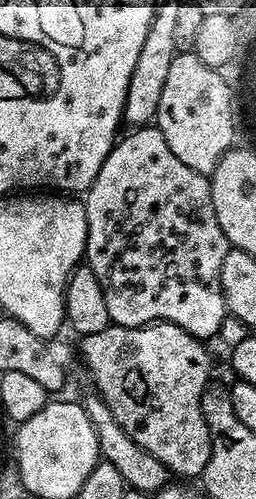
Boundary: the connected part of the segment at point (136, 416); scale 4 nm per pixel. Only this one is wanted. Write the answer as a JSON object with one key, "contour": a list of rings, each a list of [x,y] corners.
{"contour":[[[151,322],[149,326],[118,326],[110,324],[102,332],[85,334],[79,339],[84,366],[92,377],[95,393],[110,408],[114,420],[150,456],[162,460],[173,475],[199,479],[210,460],[212,445],[206,420],[202,416],[202,392],[210,381],[208,350],[203,341],[169,322]]]}

